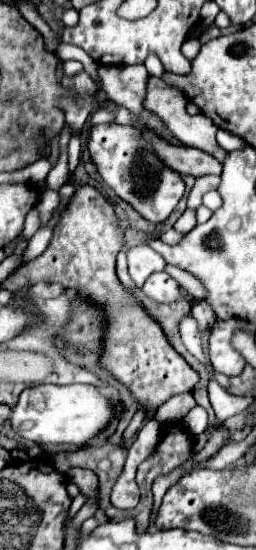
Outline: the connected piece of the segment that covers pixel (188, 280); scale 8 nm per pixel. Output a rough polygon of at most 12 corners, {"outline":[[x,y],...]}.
{"outline":[[166,265],[174,277],[194,299],[204,299],[204,289],[194,275]]}

